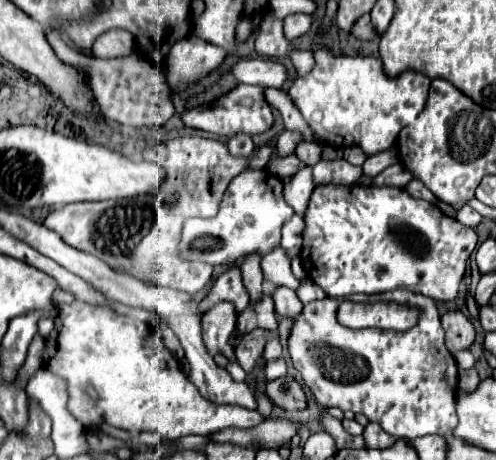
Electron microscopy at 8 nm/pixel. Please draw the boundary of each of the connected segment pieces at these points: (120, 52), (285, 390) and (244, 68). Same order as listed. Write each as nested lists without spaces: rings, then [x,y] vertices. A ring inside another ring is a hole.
[[[112,29],[102,33],[94,45],[92,45],[92,55],[102,57],[102,59],[110,59],[110,57],[126,57],[134,51],[136,43],[132,33],[124,31],[124,29]]]
[[[280,377],[266,385],[266,395],[284,411],[296,411],[306,407],[306,395],[292,377]]]
[[[242,59],[234,63],[230,71],[236,81],[258,85],[258,87],[276,87],[280,89],[286,81],[286,69],[284,65],[276,61],[264,61],[264,59]]]

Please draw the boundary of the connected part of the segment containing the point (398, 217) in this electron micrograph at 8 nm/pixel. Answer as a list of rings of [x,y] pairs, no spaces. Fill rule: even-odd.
[[[354,183],[354,185],[318,185],[314,191],[312,191],[312,197],[310,197],[310,203],[308,203],[308,209],[304,213],[304,231],[302,231],[302,253],[300,253],[300,259],[302,259],[302,265],[306,269],[306,275],[316,283],[320,285],[326,295],[330,297],[346,297],[346,295],[352,295],[352,293],[366,293],[366,295],[372,295],[372,293],[384,293],[384,291],[390,291],[390,289],[410,289],[410,291],[416,291],[416,293],[422,293],[422,295],[428,295],[436,301],[452,301],[458,293],[458,287],[460,287],[460,281],[464,277],[464,271],[466,271],[466,261],[470,259],[472,251],[476,249],[476,243],[478,243],[478,237],[474,233],[474,229],[468,229],[464,225],[460,225],[456,219],[450,219],[446,217],[436,205],[428,203],[428,201],[422,201],[422,199],[412,199],[404,189],[398,189],[398,187],[372,187],[372,185],[360,185],[360,183]]]

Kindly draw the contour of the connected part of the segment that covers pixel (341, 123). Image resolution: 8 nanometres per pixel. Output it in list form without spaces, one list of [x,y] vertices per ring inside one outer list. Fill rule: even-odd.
[[[312,43],[312,55],[316,65],[308,75],[296,75],[288,97],[322,145],[358,145],[366,155],[382,153],[390,149],[400,129],[412,123],[428,101],[430,79],[416,71],[388,79],[380,59],[332,55],[330,47],[322,43]]]

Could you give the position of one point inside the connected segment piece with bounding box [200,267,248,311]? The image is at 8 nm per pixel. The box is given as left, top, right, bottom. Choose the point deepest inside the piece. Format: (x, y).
(229, 287)

